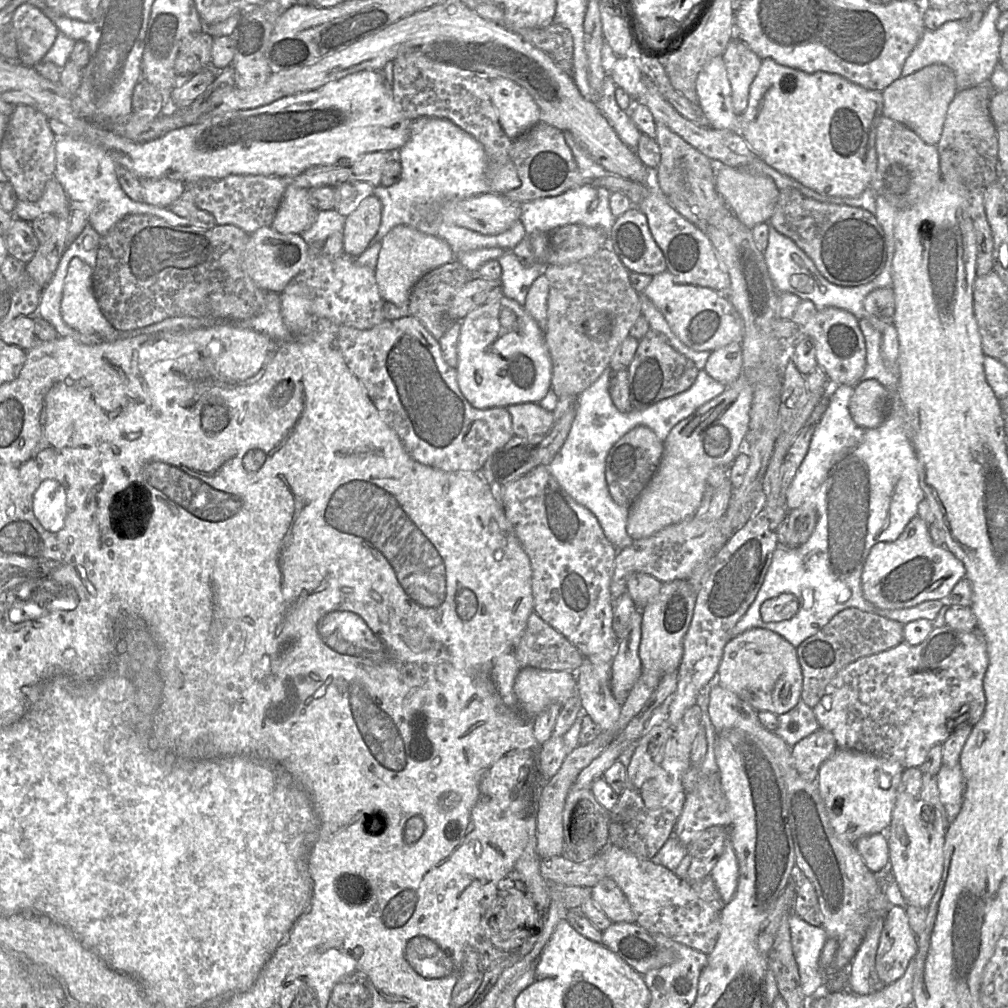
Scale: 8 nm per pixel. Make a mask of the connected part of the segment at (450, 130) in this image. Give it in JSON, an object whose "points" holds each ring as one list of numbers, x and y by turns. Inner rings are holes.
{"points":[[420,117,410,124,410,136,396,152,401,163,400,180,391,186,380,185,374,195,382,204,381,224,373,242,356,257,360,265,374,269,387,233,397,225,414,226,413,208,420,204,439,203,467,198,483,193,503,194,520,186,521,182,511,161,503,166,491,166,481,143,452,121,436,117]]}

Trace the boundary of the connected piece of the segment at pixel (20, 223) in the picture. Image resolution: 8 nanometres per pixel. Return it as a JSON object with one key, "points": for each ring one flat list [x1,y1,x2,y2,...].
{"points":[[16,217,5,234,5,241,8,253,23,263,30,262,41,245,31,223]]}

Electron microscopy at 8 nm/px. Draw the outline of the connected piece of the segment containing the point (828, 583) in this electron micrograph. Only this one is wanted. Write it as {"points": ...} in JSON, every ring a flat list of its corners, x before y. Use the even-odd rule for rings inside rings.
{"points":[[834,385,828,389,827,408,813,433,804,460,785,491,785,504,789,511,803,504,815,507,818,514,815,529,799,547,779,545,776,548,764,582,746,613,733,628,732,638,752,628,763,628,779,634,797,649,804,640,816,634,836,614,847,608,857,608,905,625,918,619,933,622,944,606,944,601,929,600,910,608,885,610,873,605,863,595,861,576,871,548,877,543,898,539,907,524,917,516,918,505,925,498,925,493,920,487,915,450,902,427,902,419,896,414,887,414,885,421,877,428,857,426,849,412,853,390,854,386,848,385],[782,594,793,594,797,598,796,614,782,621,764,622,760,613,762,604]]}

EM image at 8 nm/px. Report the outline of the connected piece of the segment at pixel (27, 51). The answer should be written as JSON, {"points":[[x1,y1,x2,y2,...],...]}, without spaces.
{"points":[[29,2,14,12,11,23,17,38,19,63,33,67,53,46,58,28,40,9]]}

